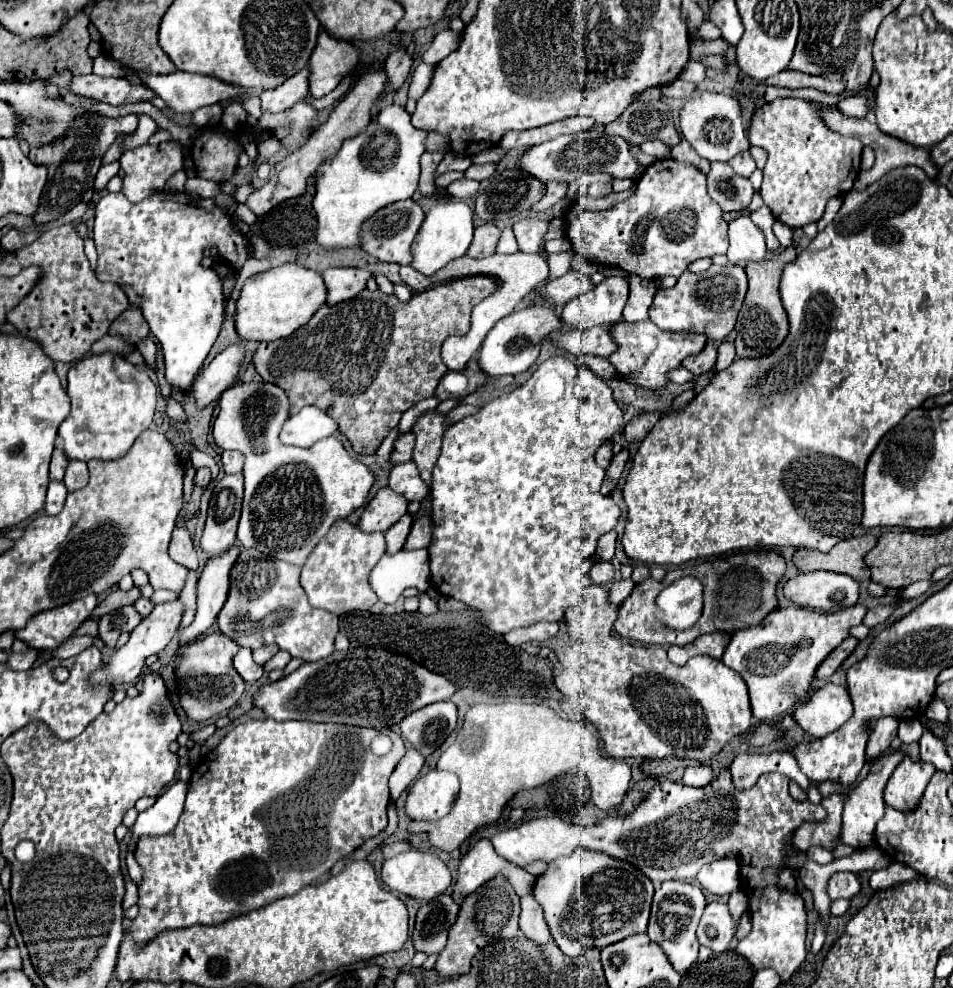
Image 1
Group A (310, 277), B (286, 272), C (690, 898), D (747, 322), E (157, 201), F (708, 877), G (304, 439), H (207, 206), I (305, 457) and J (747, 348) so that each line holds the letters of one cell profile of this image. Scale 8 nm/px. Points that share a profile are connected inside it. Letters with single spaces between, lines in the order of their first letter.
A B
C
D J
E H
F
G
I

